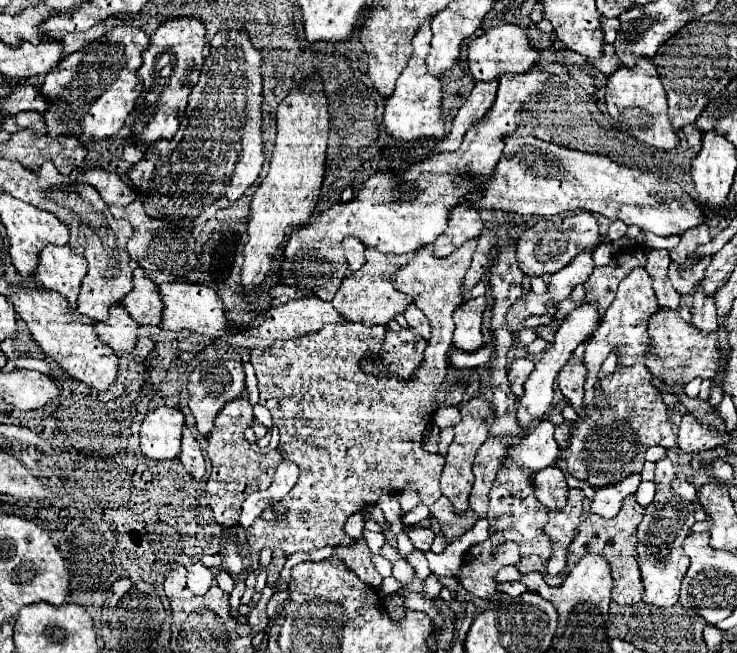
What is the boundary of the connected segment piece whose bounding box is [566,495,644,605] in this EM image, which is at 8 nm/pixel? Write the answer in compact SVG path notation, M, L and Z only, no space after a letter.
M630 495L624 505L622 511L614 517L614 519L602 519L598 515L590 515L582 525L578 535L574 537L574 541L568 547L568 555L566 555L566 563L568 563L568 571L576 565L578 557L582 557L584 553L602 553L610 565L612 565L612 575L614 575L614 589L612 589L612 599L618 605L636 605L638 601L642 601L642 581L640 581L640 569L636 563L636 527L640 525L644 517L644 509L636 503L634 495Z

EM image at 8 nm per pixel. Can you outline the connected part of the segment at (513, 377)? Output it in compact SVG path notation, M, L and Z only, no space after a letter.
M516 359L510 369L508 369L508 379L510 379L510 387L512 393L516 397L524 395L524 381L528 379L528 375L534 371L534 363L528 359Z

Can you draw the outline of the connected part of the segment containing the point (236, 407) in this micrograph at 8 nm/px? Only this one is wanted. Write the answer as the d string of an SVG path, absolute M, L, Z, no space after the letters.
M242 395L236 401L226 403L214 419L214 427L208 433L208 457L212 463L212 473L208 477L210 485L210 509L214 511L214 521L222 525L224 533L238 523L240 507L248 495L266 489L274 477L278 463L284 459L278 449L266 454L254 453L250 443L244 439L244 429L252 423L252 405Z

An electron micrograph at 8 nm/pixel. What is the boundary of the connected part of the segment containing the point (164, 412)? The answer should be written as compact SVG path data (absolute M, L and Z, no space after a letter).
M158 407L148 413L140 431L140 447L148 459L176 459L180 455L180 439L184 415L178 409Z

